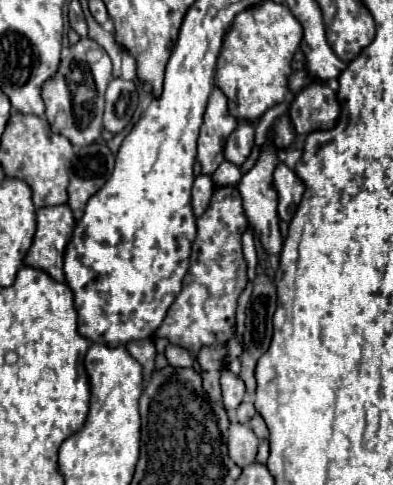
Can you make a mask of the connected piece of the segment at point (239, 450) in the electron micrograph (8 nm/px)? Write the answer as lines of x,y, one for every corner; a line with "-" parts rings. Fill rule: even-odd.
231,423
229,437
227,437
227,447
229,447
229,457
239,467
247,467
247,465
255,463
257,445
259,445
259,439
249,425

